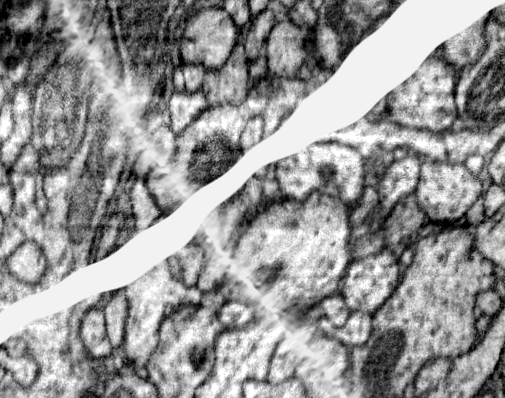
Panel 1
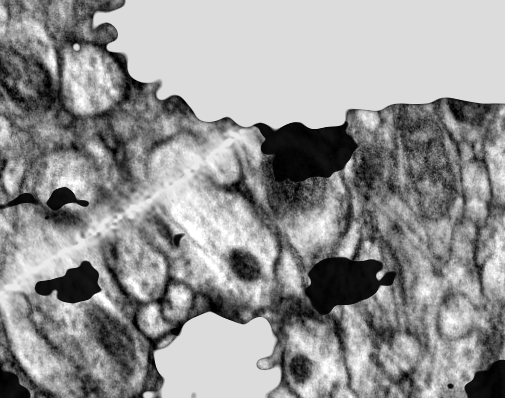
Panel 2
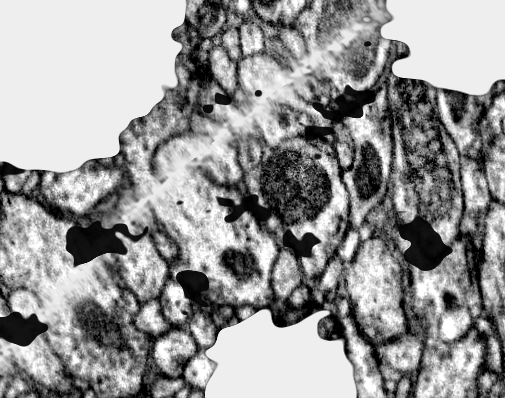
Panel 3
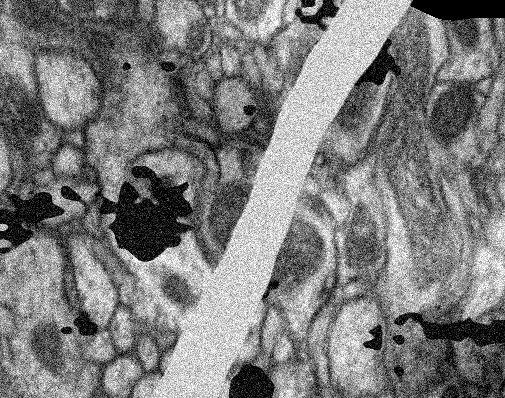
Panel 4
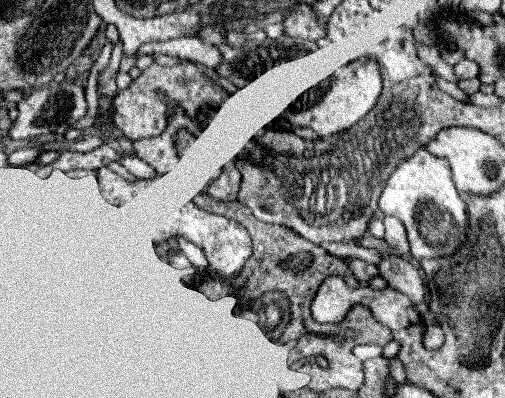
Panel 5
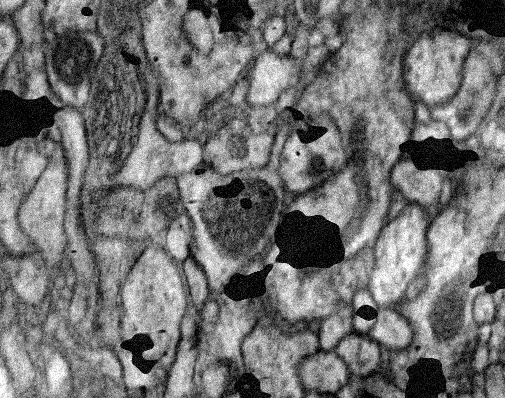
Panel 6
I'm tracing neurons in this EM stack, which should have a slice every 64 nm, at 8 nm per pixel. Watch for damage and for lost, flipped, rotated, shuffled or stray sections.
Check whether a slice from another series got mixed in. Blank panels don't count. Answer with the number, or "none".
5

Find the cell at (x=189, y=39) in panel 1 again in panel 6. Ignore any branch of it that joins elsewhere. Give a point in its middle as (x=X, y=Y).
(x=270, y=76)

